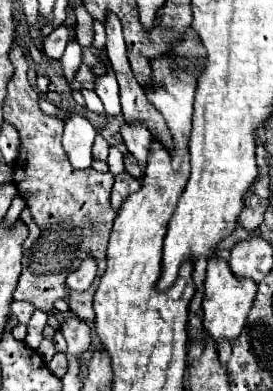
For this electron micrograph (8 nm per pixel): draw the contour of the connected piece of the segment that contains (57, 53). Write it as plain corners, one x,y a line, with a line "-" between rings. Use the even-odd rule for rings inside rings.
61,25
59,29
55,29
51,35
45,37
43,53
45,53
49,59
61,59
63,53
65,53
69,35
71,35
71,31
69,31
65,25

